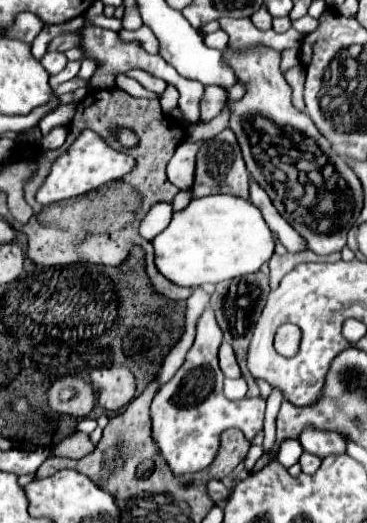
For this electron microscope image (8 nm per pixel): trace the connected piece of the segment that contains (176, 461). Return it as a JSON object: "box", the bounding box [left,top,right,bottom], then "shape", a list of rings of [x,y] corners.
{"box":[151,309,265,475],"shape":[[[205,309],[197,321],[197,337],[187,353],[185,363],[159,389],[151,403],[153,439],[157,441],[167,465],[175,475],[205,469],[215,459],[221,445],[221,433],[225,429],[237,427],[249,441],[263,429],[265,399],[261,395],[243,397],[239,401],[231,401],[223,395],[223,373],[217,365],[217,349],[221,339],[223,333],[215,321],[213,311]]]}

